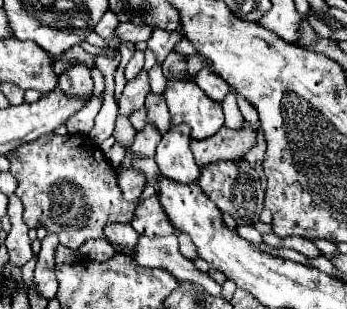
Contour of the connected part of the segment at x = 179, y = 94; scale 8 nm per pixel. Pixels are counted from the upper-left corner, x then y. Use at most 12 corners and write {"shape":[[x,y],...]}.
{"shape":[[169,80],[163,94],[171,122],[195,140],[223,126],[221,104],[193,80]]}

